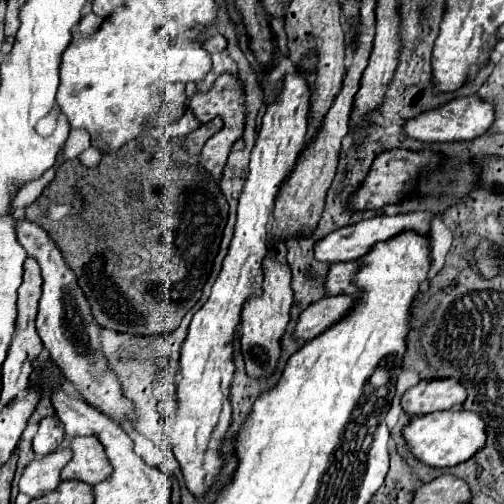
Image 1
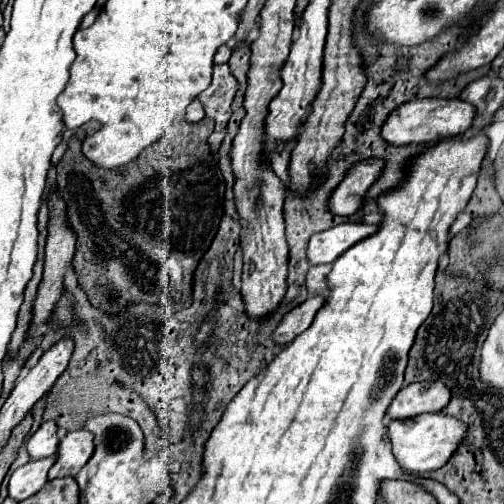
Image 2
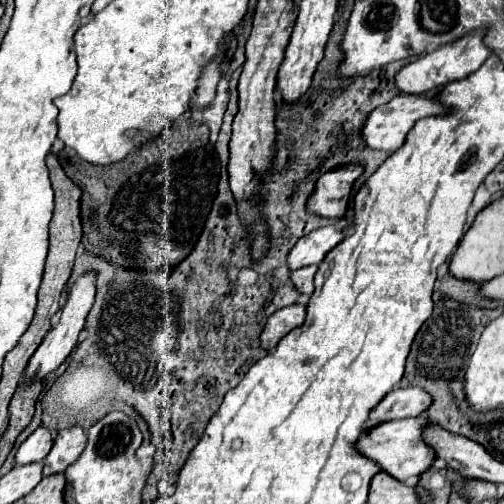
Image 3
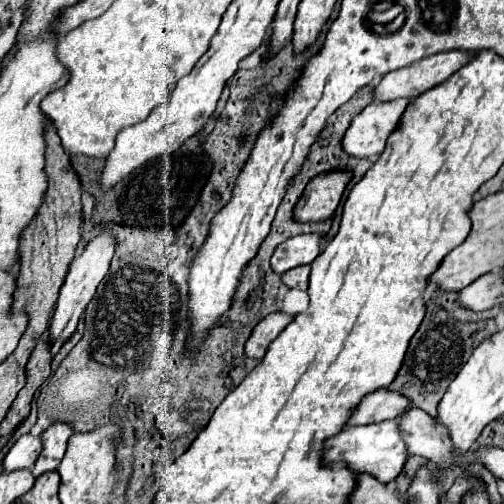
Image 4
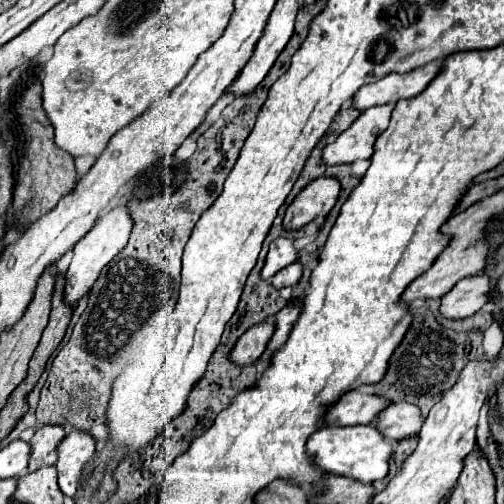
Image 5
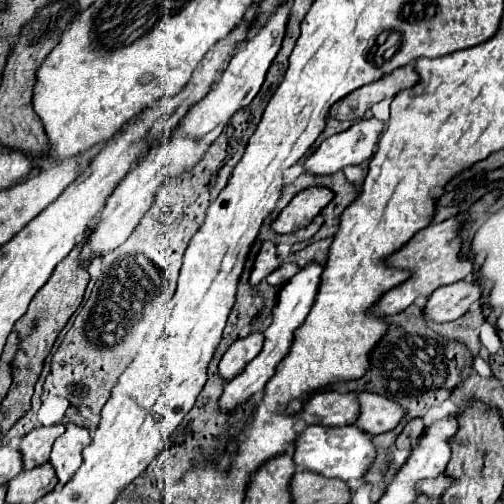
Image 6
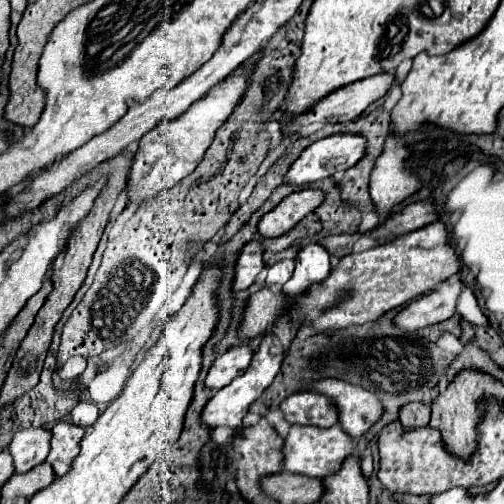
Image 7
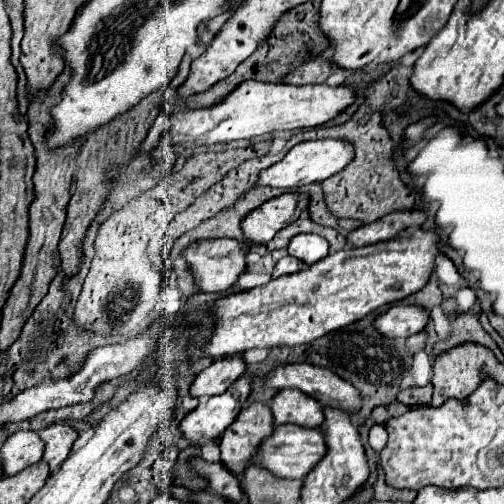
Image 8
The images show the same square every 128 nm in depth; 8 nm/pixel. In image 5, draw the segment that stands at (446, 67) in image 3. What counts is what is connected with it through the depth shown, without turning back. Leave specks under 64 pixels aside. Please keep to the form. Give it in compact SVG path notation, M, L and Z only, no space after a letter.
M442 60L430 62L408 74L390 74L374 84L366 84L354 96L356 108L366 110L370 106L380 106L388 102L396 104L402 98L414 98L438 76L440 68L442 68Z

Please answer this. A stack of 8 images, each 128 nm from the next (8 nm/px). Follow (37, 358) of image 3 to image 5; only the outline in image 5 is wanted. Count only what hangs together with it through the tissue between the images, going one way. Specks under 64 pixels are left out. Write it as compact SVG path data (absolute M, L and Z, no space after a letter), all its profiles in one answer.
M116 206L106 216L102 216L94 224L94 228L76 244L76 248L72 250L74 258L70 262L70 268L68 268L66 276L64 276L64 280L66 280L66 284L64 284L64 302L66 304L76 306L78 300L90 292L90 288L96 282L96 278L100 276L102 268L126 246L130 230L132 230L132 220L130 220L128 210L124 206Z

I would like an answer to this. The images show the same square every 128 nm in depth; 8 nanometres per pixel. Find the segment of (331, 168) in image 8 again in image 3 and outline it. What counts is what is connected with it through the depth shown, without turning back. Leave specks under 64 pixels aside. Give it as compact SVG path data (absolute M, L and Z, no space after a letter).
M404 94L404 96L396 96L394 100L390 100L388 104L376 108L370 118L366 120L364 128L362 128L362 136L364 142L374 148L374 150L386 150L386 152L396 152L404 140L406 134L410 132L410 128L426 116L440 116L440 114L448 114L450 110L446 106L442 106L440 102L436 102L434 98L426 98L426 96L412 96L412 94Z

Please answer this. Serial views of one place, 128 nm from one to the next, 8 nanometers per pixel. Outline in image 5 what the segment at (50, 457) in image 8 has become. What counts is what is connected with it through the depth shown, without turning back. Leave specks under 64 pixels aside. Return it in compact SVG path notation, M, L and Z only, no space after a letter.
M74 430L58 446L58 486L64 496L74 498L80 488L82 474L90 468L90 460L96 454L96 440L88 432Z

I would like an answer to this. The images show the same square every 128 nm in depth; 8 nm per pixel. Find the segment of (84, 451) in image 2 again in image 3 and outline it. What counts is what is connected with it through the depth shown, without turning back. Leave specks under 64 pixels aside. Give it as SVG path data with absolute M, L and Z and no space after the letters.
M80 426L60 430L50 454L44 460L44 476L66 472L66 468L80 458L86 448L86 442L86 432Z

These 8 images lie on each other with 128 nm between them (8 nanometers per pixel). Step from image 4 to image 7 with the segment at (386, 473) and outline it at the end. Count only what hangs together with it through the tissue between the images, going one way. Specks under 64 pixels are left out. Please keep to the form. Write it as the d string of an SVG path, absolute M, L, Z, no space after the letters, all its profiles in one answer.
M334 424L330 428L316 428L316 426L292 426L290 434L284 440L284 468L296 474L306 474L314 478L326 478L340 470L342 462L354 456L354 444L352 438L340 428L340 424Z

